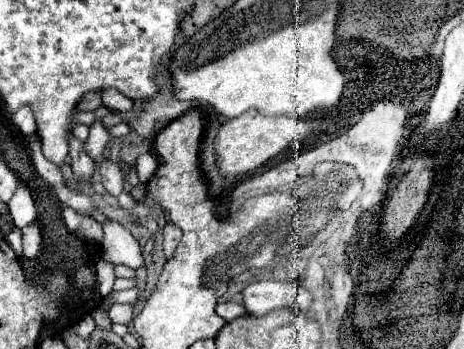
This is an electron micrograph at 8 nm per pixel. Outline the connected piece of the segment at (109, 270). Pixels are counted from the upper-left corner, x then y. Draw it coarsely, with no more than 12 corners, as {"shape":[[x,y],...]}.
{"shape":[[97,265],[97,289],[103,297],[113,291],[113,265]]}

